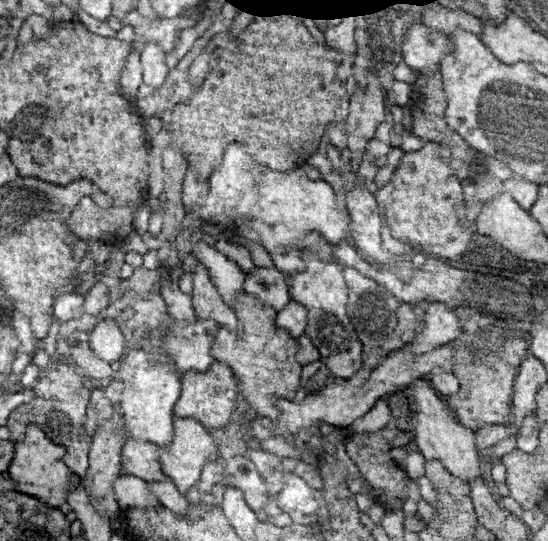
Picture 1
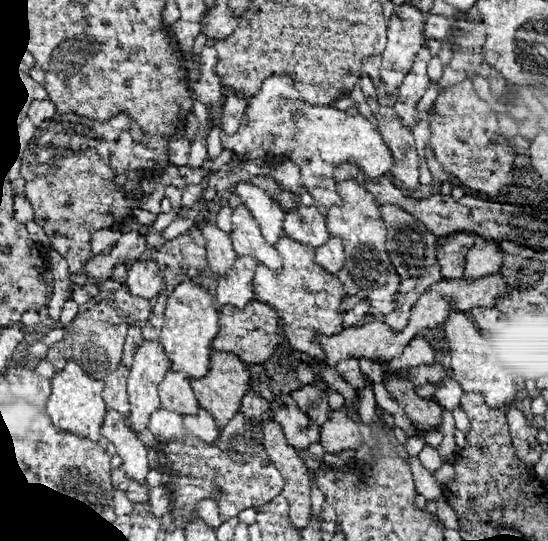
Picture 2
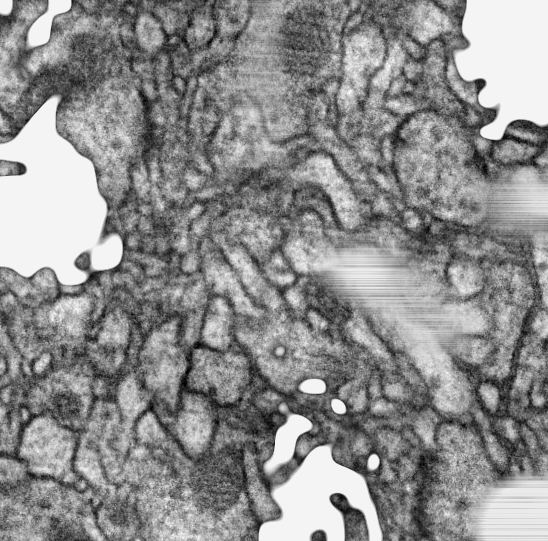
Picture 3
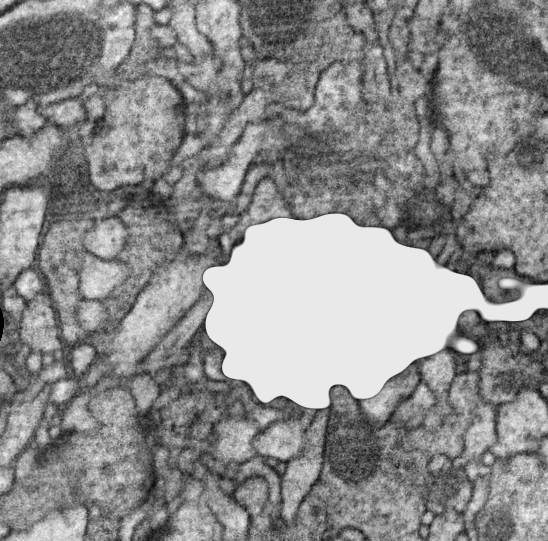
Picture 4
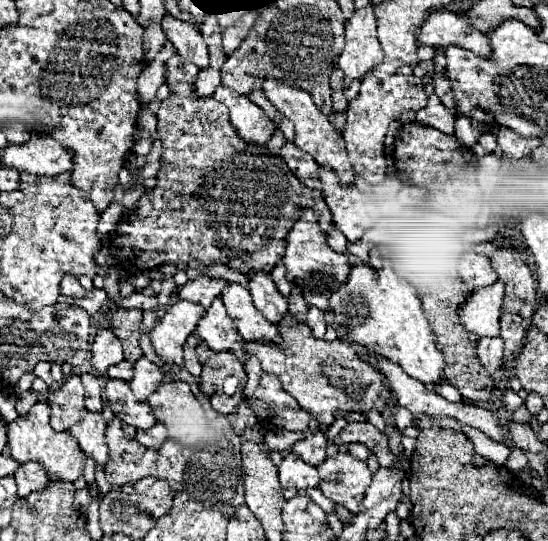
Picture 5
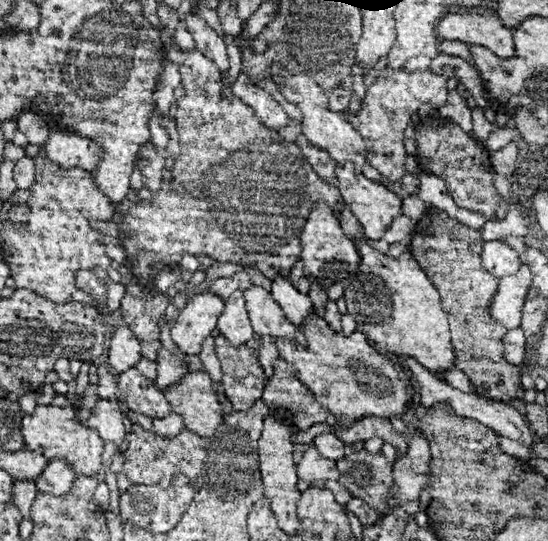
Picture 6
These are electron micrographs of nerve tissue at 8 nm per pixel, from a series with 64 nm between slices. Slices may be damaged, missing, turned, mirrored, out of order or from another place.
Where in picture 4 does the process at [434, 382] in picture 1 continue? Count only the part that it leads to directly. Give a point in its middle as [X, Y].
[92, 314]

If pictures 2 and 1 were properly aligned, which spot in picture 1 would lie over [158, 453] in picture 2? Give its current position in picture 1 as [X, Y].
[119, 518]

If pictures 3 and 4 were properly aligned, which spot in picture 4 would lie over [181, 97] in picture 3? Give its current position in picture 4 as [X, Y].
[398, 68]

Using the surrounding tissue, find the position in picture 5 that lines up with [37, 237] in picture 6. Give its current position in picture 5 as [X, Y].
[19, 242]

